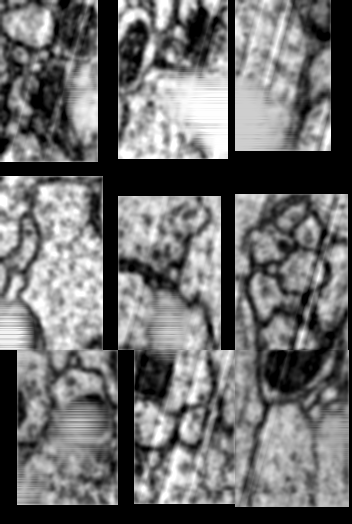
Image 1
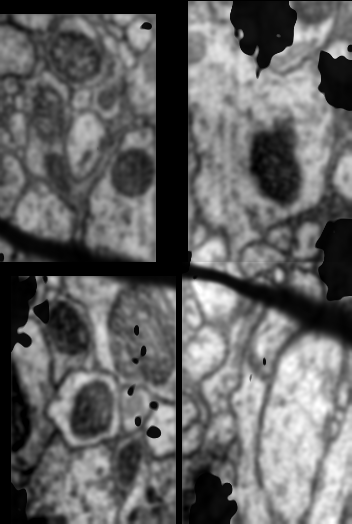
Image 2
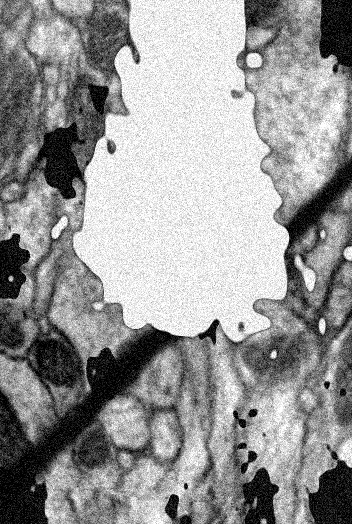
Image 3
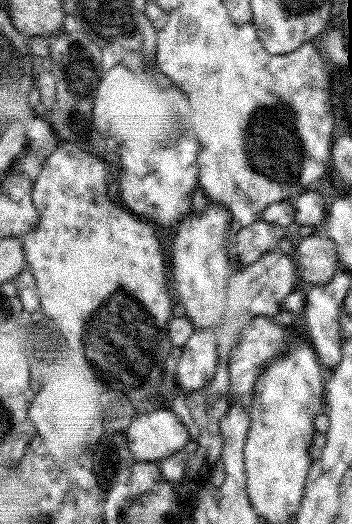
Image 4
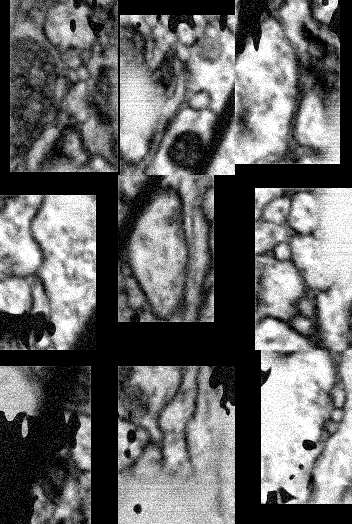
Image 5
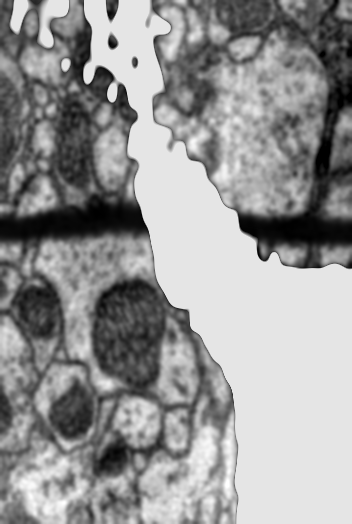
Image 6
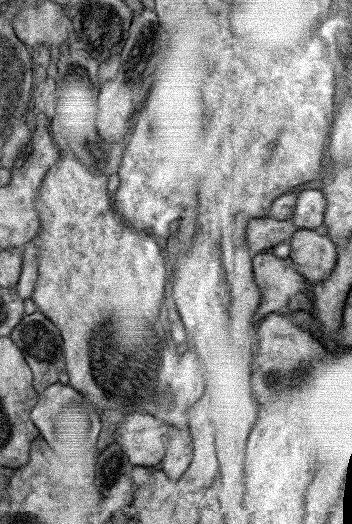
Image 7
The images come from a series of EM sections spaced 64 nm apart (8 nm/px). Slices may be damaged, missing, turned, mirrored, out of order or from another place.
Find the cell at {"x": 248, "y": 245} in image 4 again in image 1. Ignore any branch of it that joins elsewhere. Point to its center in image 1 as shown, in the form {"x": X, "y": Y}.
{"x": 267, "y": 244}

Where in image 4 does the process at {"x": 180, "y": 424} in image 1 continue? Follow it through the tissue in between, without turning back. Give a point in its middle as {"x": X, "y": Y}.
{"x": 174, "y": 468}

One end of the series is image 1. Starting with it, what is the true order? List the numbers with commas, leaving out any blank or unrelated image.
1, 6, 3, 7, 5, 2, 4

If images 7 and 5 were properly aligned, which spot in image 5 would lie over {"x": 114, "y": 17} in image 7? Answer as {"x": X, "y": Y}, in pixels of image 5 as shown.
{"x": 136, "y": 40}

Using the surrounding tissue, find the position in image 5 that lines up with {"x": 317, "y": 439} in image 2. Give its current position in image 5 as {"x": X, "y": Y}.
{"x": 313, "y": 434}

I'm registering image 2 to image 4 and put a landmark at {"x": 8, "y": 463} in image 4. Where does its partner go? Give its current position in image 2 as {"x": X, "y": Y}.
{"x": 23, "y": 466}

